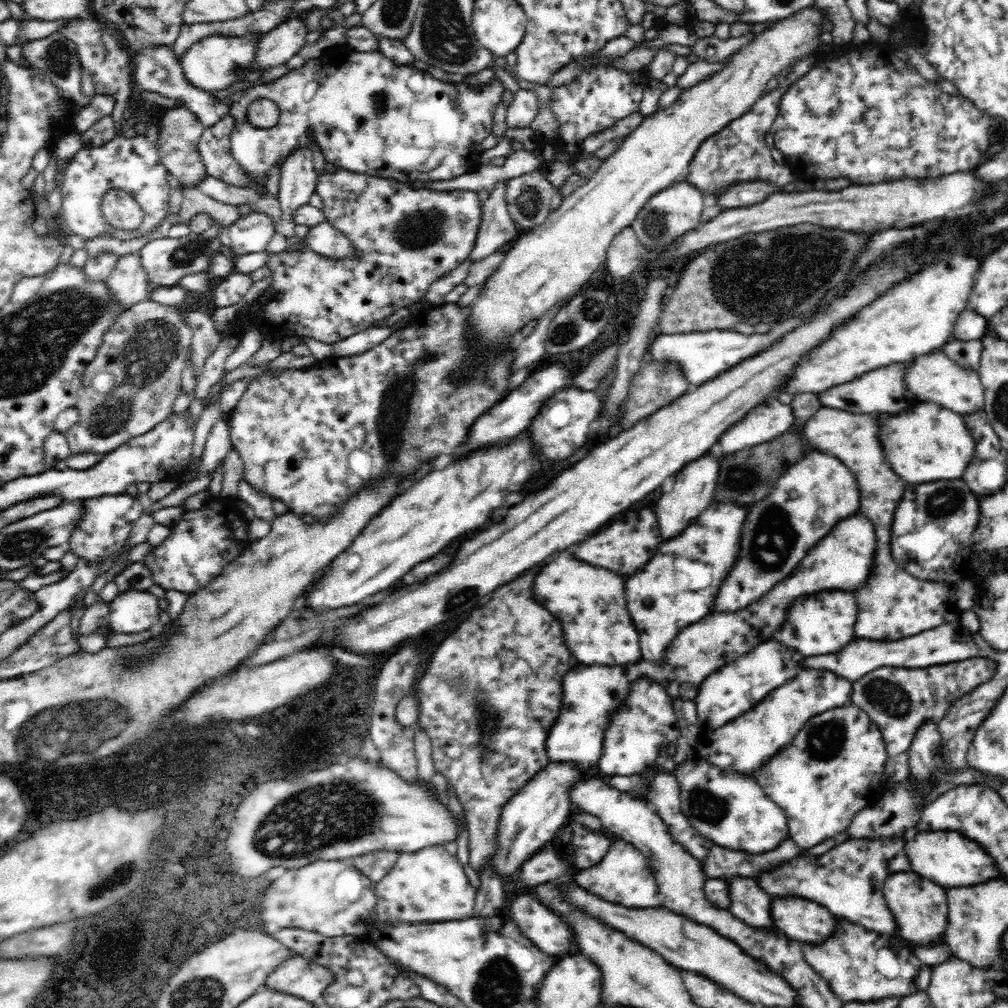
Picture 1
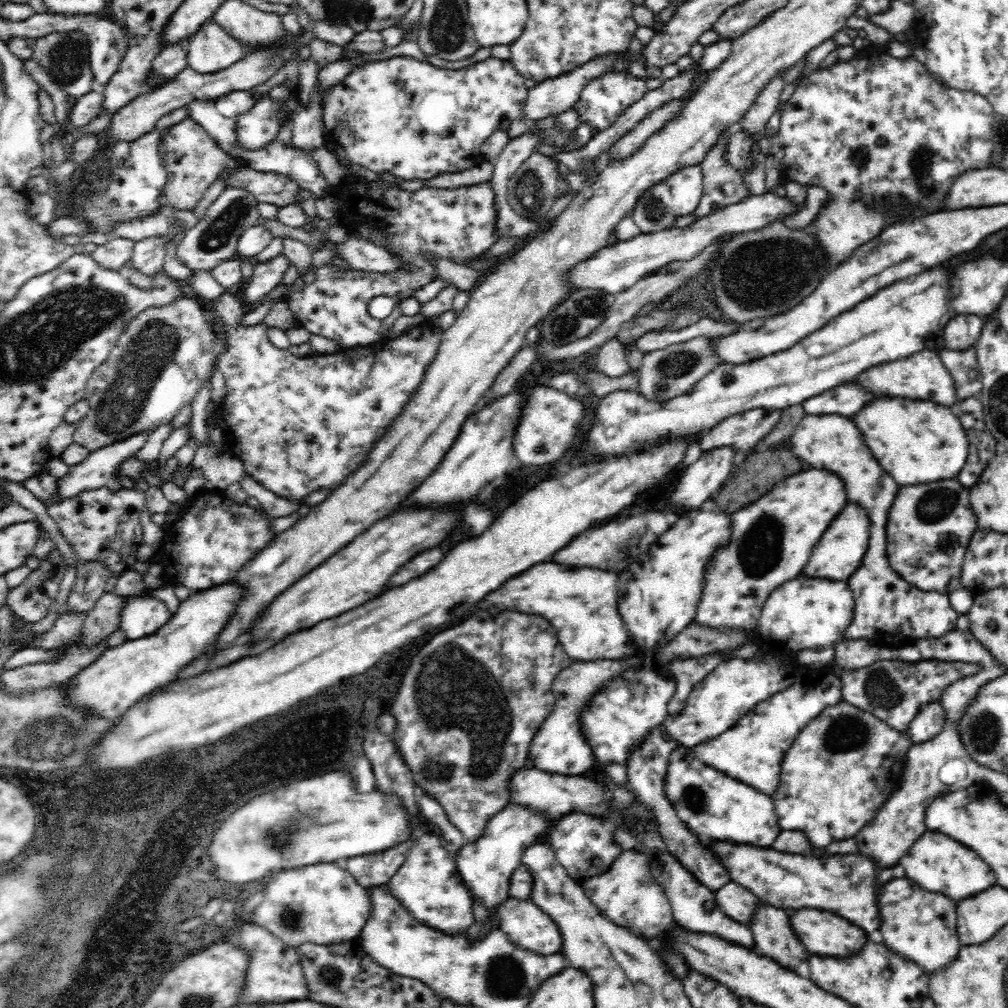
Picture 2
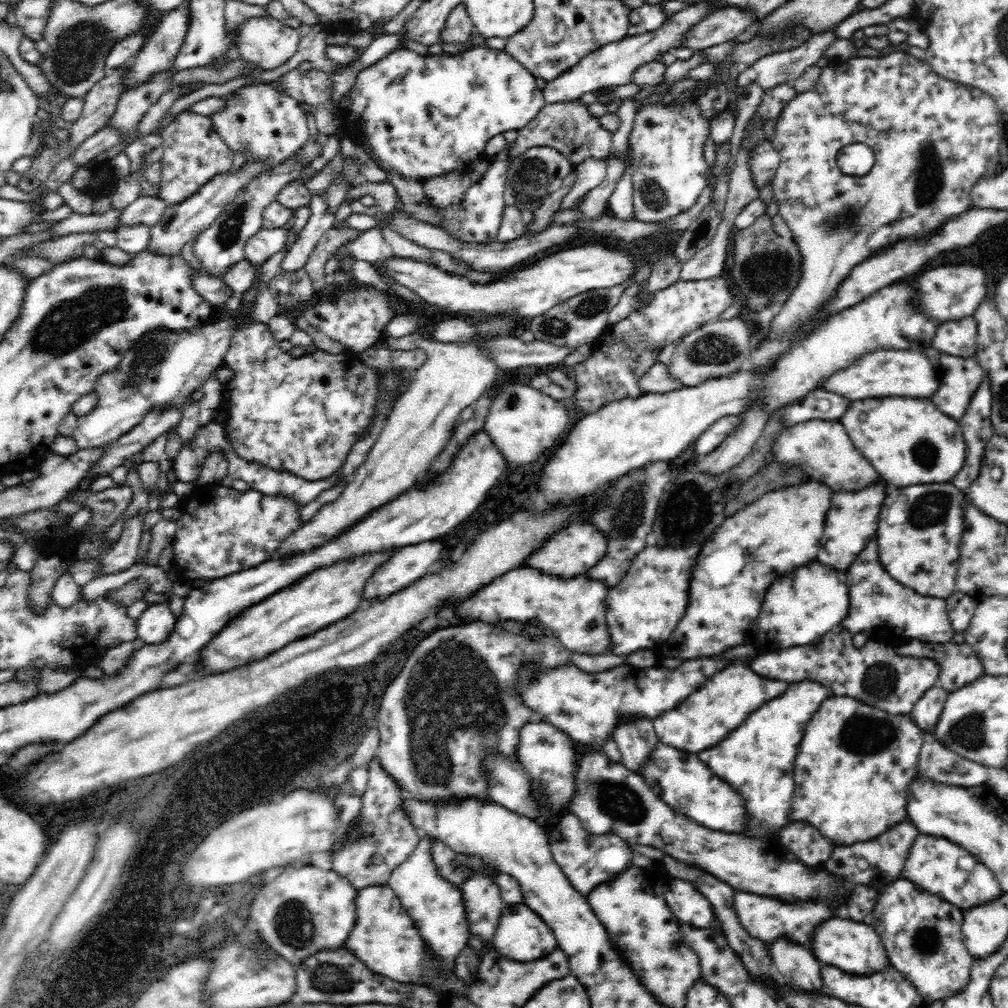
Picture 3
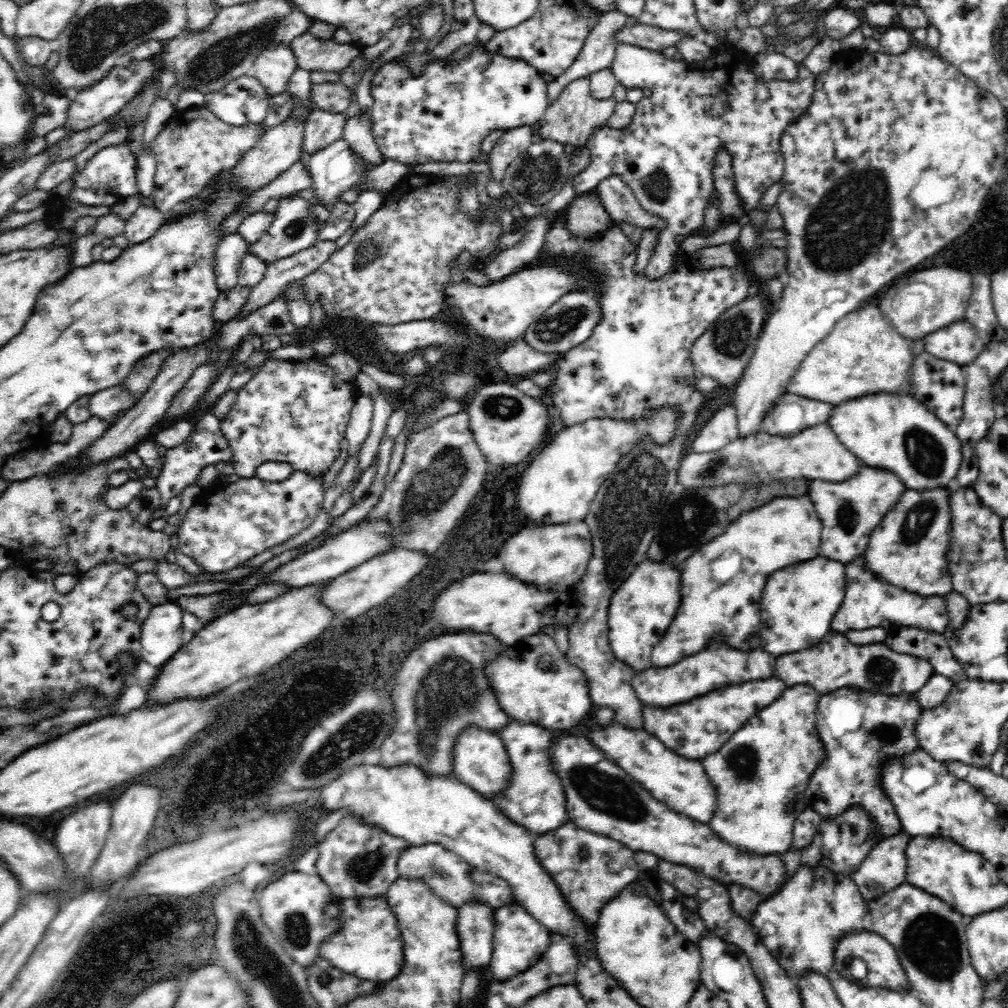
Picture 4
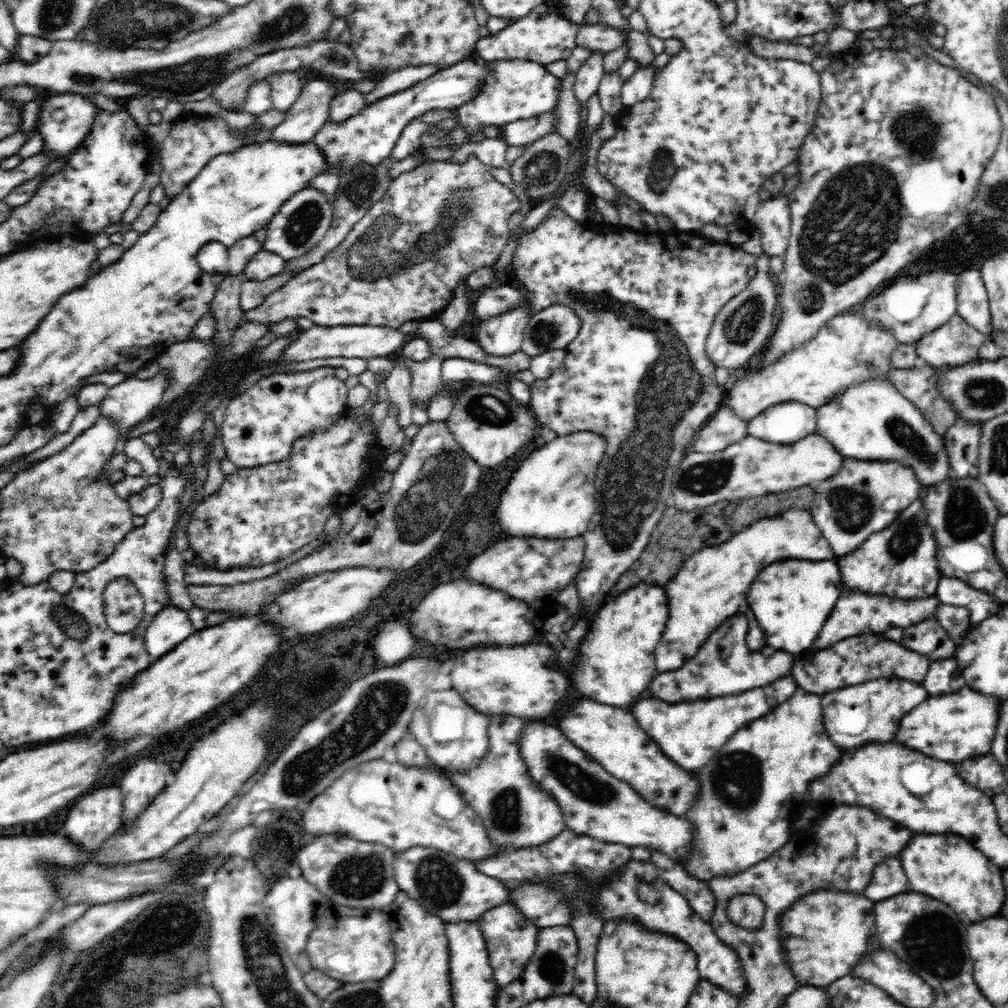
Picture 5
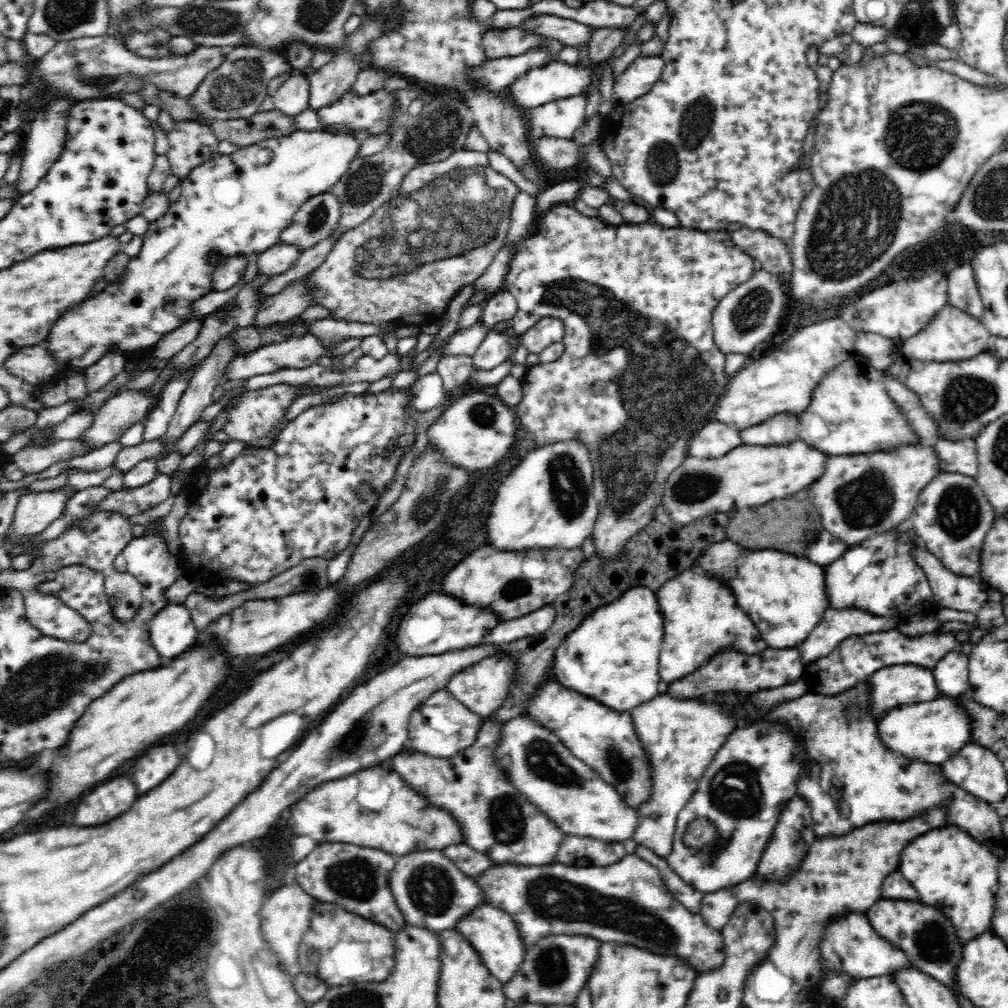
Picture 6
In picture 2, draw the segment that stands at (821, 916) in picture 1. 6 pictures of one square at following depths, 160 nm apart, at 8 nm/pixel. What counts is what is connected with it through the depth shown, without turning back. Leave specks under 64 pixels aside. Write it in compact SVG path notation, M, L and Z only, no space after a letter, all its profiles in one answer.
M803 908L789 912L791 928L812 955L823 957L849 957L859 953L872 937L862 928L850 923L846 918L822 909Z

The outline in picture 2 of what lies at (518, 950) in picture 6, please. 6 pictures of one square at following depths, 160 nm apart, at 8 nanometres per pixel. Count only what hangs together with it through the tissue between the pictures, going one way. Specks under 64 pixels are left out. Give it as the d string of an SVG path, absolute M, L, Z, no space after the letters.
M508 898L497 908L498 927L518 948L542 955L561 953L558 926L530 900Z

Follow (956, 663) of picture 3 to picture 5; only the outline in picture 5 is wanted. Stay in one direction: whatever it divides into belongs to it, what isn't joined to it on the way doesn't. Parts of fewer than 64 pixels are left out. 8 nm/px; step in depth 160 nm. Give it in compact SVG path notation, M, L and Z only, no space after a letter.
M934 617L906 627L901 643L906 648L928 657L931 662L951 657L954 658L957 652L956 641L946 632L946 629Z

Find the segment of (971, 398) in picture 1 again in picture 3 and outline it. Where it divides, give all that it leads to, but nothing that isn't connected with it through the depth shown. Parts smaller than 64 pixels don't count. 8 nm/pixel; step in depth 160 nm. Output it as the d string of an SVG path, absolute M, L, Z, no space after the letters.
M874 348L872 352L866 352L858 356L848 366L830 372L819 385L820 390L838 394L848 400L864 400L864 398L880 398L902 396L911 398L932 397L939 388L938 376L932 371L932 365L928 357L922 352L916 352L912 348Z

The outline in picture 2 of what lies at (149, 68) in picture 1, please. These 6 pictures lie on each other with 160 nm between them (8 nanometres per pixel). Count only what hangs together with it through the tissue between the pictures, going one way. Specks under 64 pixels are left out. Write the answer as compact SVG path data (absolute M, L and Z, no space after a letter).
M249 90L232 91L214 100L194 101L187 104L189 116L201 124L206 132L218 140L218 146L230 153L238 164L247 165L258 172L275 172L288 176L302 189L310 191L310 196L318 198L334 196L342 203L338 215L343 226L370 226L384 234L393 234L387 250L395 258L403 259L403 264L390 273L344 271L336 267L320 267L314 272L314 284L304 286L288 298L288 304L301 328L311 334L335 340L340 347L369 346L382 342L382 334L394 324L394 318L372 318L368 303L377 296L389 296L401 301L412 297L412 292L436 279L436 263L441 259L454 260L459 265L470 258L483 254L498 242L496 195L492 180L476 185L457 188L436 189L422 187L410 192L397 187L376 185L361 178L348 178L344 184L330 185L314 162L310 150L298 148L290 143L282 143L274 138L268 146L260 150L244 150L236 138L238 117L248 112L255 101L260 101L268 91L257 95Z

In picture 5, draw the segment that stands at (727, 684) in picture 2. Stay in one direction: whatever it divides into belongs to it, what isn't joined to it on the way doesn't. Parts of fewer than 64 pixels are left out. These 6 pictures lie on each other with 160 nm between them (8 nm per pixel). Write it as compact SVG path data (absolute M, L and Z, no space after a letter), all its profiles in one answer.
M790 676L778 679L774 684L751 688L742 694L724 698L670 703L653 696L638 700L630 707L630 711L636 717L640 728L654 740L668 759L690 775L696 776L735 732L751 721L769 715L779 704L785 703L797 688L796 681Z

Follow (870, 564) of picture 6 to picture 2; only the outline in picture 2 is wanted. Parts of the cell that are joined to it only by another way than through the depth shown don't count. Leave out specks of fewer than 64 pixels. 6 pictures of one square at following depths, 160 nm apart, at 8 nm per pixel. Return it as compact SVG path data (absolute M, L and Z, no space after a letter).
M957 480L904 486L889 511L886 556L890 567L921 591L951 593L963 588L961 566L974 530L976 516L969 501L969 487Z

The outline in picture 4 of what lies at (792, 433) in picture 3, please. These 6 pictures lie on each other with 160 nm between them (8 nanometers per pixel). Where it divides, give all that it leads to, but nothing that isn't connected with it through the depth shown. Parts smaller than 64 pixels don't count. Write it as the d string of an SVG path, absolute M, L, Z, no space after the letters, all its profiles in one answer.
M826 423L807 428L790 438L770 436L764 431L746 437L737 438L715 452L686 453L677 470L678 485L693 492L734 482L744 488L751 488L762 482L784 478L842 482L854 476L854 472L860 468L858 458L838 442L834 431Z

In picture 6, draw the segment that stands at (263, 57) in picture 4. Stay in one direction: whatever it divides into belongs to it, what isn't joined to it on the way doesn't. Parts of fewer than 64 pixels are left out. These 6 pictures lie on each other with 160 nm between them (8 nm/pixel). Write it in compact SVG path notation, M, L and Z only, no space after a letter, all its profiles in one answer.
M306 72L295 73L274 93L274 108L280 114L295 117L309 107L310 85Z

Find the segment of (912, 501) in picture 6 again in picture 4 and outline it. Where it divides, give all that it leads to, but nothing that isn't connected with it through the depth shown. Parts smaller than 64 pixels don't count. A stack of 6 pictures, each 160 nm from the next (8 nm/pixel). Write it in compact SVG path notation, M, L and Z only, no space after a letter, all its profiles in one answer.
M860 466L860 470L844 482L810 484L810 500L814 502L822 522L821 555L847 564L866 550L872 531L879 527L888 512L894 510L907 486L892 472Z

